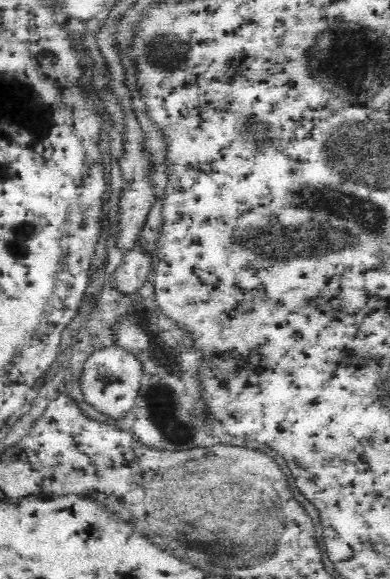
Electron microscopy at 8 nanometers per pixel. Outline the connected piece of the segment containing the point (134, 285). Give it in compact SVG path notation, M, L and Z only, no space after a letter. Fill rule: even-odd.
M136 245L132 251L124 254L122 263L114 271L114 285L116 290L122 294L129 294L138 291L146 281L146 278L152 273L150 271L150 258L148 254Z

